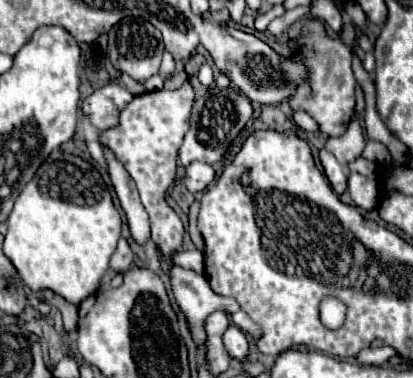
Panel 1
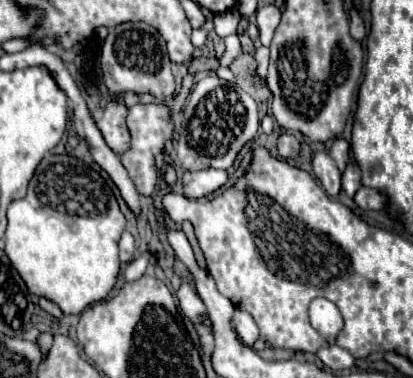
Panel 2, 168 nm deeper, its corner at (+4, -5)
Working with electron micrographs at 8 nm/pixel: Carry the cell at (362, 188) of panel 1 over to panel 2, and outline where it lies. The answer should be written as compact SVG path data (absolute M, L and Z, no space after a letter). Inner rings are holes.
M352 160L348 164L348 168L342 174L342 190L348 194L348 198L354 198L354 194L360 190L362 182L360 182L360 166L356 166L356 162Z

